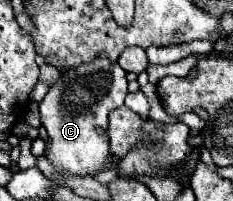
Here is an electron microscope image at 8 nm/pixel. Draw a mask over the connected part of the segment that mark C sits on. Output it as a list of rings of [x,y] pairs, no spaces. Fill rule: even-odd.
[[[104,56],[96,58],[94,62],[80,64],[78,68],[64,72],[62,78],[48,90],[48,94],[44,96],[38,108],[42,126],[48,130],[48,136],[50,136],[48,160],[76,176],[94,176],[96,172],[100,172],[106,166],[108,156],[110,156],[108,138],[100,132],[106,130],[108,126],[108,114],[114,108],[124,104],[128,93],[126,72],[118,64],[108,62]],[[72,86],[78,86],[90,92],[92,98],[84,106],[84,110],[72,110],[72,104],[66,100],[66,92],[70,92]]]

